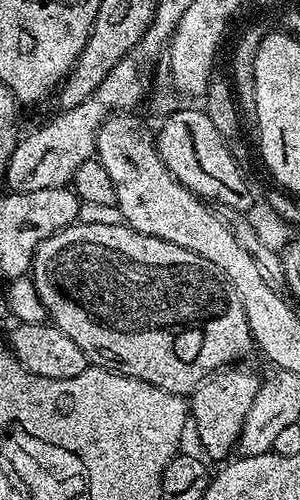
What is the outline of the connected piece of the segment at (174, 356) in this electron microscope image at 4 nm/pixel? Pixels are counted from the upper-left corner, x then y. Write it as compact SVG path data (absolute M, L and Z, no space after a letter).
M74 223L42 243L33 255L31 276L48 320L83 351L90 366L151 383L168 393L192 394L218 371L236 366L254 352L251 327L231 283L203 255L155 239L124 223Z

